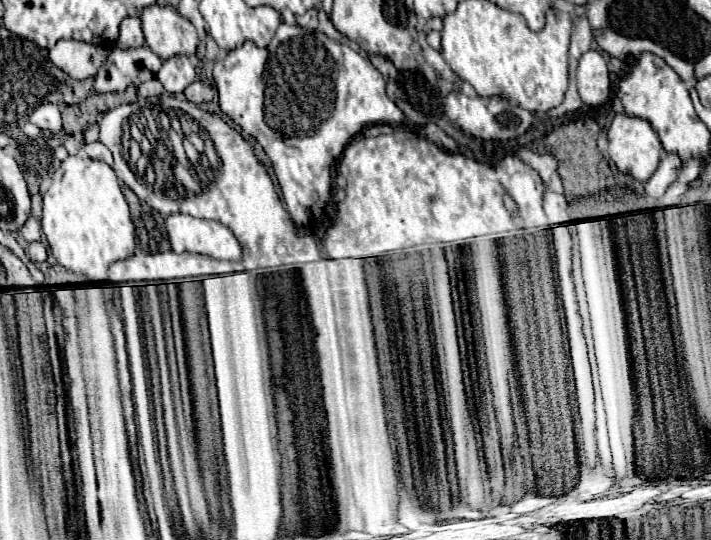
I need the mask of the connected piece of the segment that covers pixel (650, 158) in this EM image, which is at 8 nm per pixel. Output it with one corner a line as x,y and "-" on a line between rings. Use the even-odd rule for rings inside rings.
617,114
609,132
607,132
607,138
609,138
609,160
623,174
629,174
641,182
651,178
651,174
659,166
659,156
663,152
663,146
659,142
659,136
655,134
655,128
645,118
637,118
637,116
629,116
629,114

